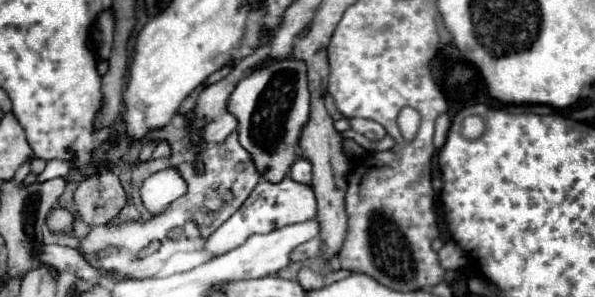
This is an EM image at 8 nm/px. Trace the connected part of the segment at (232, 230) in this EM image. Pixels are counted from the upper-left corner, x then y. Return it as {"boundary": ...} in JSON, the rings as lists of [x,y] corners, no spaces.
{"boundary":[[[284,178],[280,184],[270,184],[262,180],[250,192],[250,198],[246,198],[246,202],[242,204],[242,210],[236,210],[236,214],[232,214],[218,230],[214,230],[214,234],[210,234],[204,250],[214,258],[238,248],[252,234],[268,234],[288,224],[312,220],[314,216],[316,216],[316,198],[312,188],[302,186],[290,178]]]}

